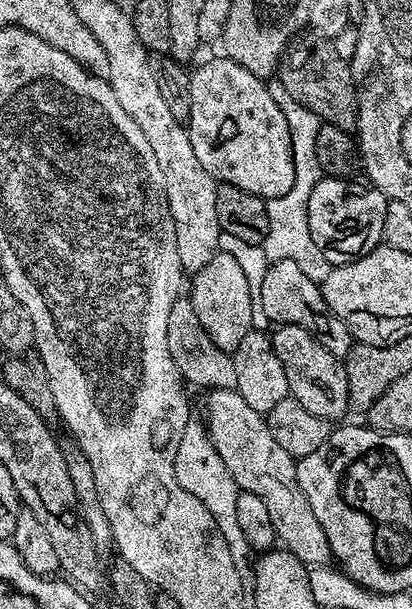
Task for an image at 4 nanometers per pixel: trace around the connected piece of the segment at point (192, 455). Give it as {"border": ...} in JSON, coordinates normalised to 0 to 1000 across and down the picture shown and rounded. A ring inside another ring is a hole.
{"border":[[[464,688],[444,708],[444,721],[434,721],[434,734],[425,741],[425,787],[444,806],[473,813],[502,839],[522,852],[541,885],[551,892],[551,905],[561,905],[561,918],[570,918],[570,931],[585,941],[587,956],[612,957],[619,952],[617,903],[604,900],[600,883],[590,880],[590,870],[580,860],[580,851],[570,841],[570,826],[580,808],[561,773],[551,773],[551,760],[532,754],[532,741],[507,719],[507,706],[485,690]]]}

